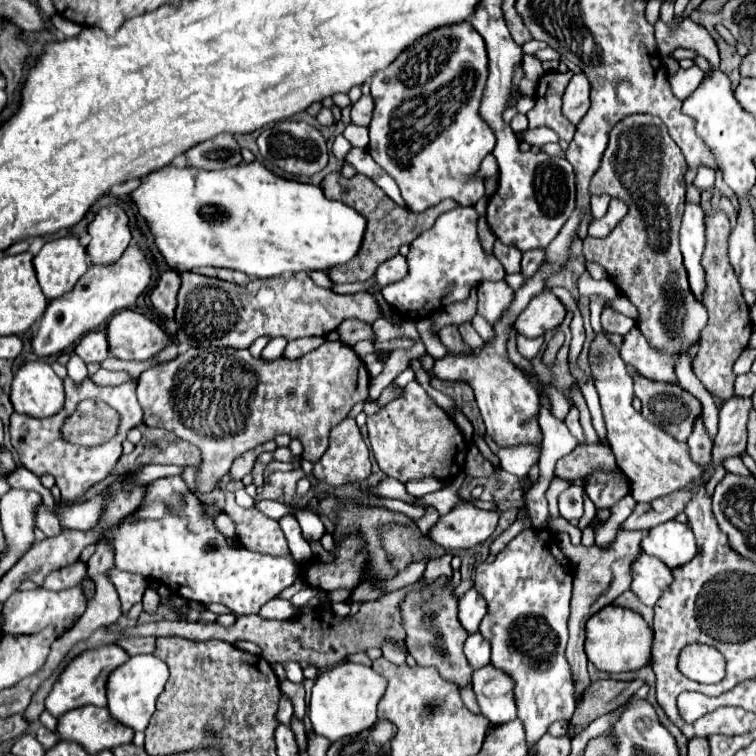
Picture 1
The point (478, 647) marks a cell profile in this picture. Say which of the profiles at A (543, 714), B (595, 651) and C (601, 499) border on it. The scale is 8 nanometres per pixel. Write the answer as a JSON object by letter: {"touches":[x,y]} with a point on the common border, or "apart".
{"A":{"touches":[488,643]},"B":"apart","C":"apart"}

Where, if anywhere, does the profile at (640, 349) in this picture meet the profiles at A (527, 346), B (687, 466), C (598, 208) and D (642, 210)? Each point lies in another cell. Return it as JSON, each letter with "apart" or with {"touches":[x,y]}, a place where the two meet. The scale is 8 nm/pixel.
{"A":"apart","B":{"touches":[622,360]},"C":"apart","D":{"touches":[651,345]}}

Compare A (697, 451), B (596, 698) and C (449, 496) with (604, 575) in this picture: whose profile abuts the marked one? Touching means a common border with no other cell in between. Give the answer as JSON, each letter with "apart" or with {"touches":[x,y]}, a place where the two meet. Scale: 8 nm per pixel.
{"A":"apart","B":{"touches":[582,692]},"C":"apart"}

